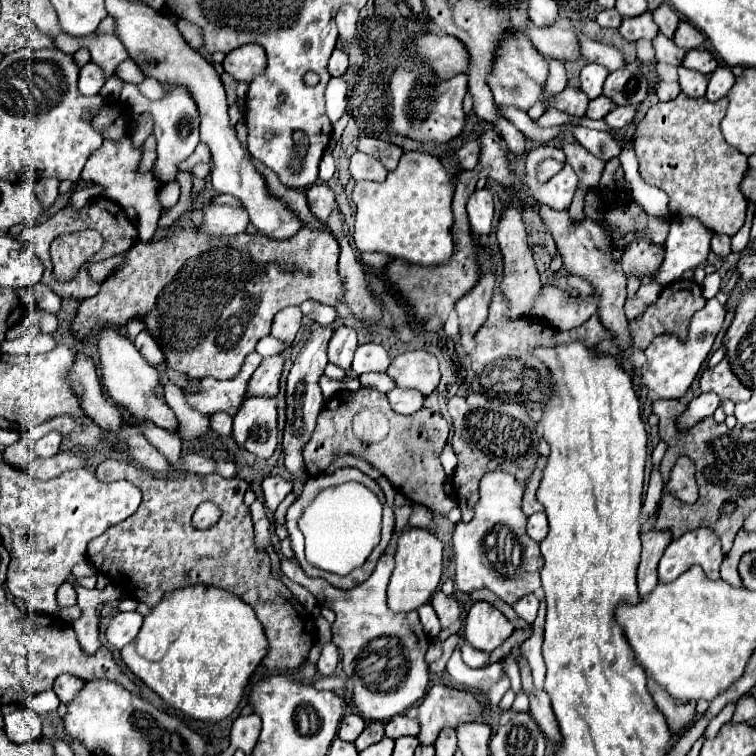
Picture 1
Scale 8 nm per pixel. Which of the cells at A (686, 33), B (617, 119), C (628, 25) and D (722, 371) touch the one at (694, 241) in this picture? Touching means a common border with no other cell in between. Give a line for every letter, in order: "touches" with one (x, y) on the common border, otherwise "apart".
A: apart
B: apart
C: apart
D: apart

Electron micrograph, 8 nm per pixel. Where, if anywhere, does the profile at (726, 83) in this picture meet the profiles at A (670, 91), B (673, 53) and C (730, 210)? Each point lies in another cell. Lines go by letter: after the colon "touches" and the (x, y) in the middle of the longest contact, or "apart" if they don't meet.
A: apart
B: apart
C: touches (714, 101)

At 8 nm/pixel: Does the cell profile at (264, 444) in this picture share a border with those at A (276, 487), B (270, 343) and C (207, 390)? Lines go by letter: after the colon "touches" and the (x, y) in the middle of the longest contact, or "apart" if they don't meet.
A: apart
B: apart
C: touches (239, 406)

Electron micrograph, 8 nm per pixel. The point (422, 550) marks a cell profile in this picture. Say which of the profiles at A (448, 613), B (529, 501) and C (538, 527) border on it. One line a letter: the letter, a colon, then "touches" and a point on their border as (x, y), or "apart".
A: touches (433, 594)
B: apart
C: apart

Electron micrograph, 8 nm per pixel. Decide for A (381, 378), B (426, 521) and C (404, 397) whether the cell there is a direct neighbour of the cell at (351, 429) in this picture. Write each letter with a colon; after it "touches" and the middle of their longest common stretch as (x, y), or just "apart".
A: touches (374, 388)
B: touches (423, 505)
C: touches (396, 411)

